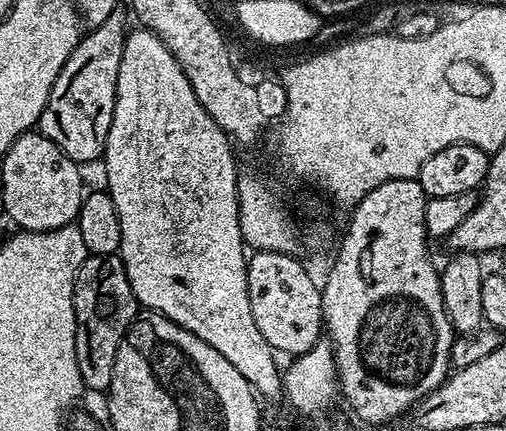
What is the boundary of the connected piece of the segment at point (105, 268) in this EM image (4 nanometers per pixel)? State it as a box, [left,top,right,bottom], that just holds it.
[74,255,140,393]

